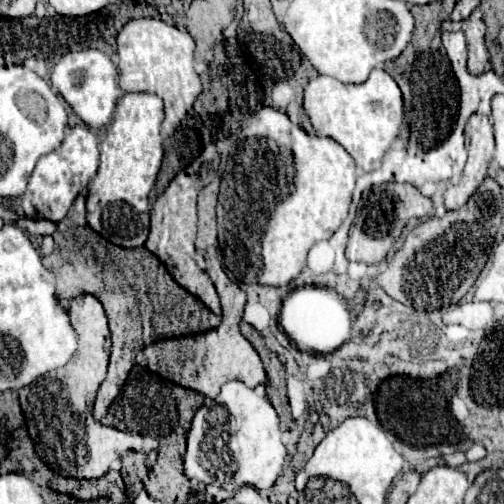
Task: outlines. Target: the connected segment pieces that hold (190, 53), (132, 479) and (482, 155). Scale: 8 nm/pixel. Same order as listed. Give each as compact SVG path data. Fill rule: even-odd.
M156 18L130 20L118 34L120 88L124 92L152 92L164 100L166 118L162 136L172 136L202 92L200 76L194 70L194 38L186 30L168 26Z
M128 452L122 460L122 478L128 486L130 492L138 492L142 490L142 476L146 472L146 466L144 466L144 454L140 452Z
M472 114L464 134L468 144L468 162L460 182L448 188L444 194L444 204L448 210L458 210L468 202L468 198L484 182L488 164L494 156L494 134L492 134L492 122L488 116Z

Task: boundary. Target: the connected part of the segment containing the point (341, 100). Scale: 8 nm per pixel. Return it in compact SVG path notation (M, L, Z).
M372 70L364 84L342 84L330 76L316 76L304 88L304 110L318 136L328 136L342 144L364 172L378 170L384 152L398 136L404 122L402 92L394 78L382 70Z

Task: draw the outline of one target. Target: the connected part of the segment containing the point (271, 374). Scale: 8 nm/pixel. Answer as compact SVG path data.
M242 320L240 330L242 330L244 338L248 338L252 342L252 346L256 348L256 352L260 354L260 358L264 362L264 368L266 368L266 374L268 374L266 394L268 394L272 406L276 408L276 412L280 416L282 430L288 430L292 426L292 416L290 416L290 404L288 404L288 396L286 396L286 370L284 370L284 364L266 346L264 338L260 336L260 332L256 328L252 328L248 322Z

